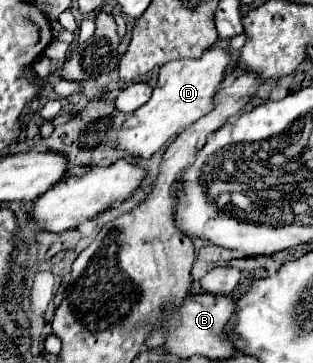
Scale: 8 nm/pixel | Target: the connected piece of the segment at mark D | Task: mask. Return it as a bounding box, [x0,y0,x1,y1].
[117,47,229,157]

